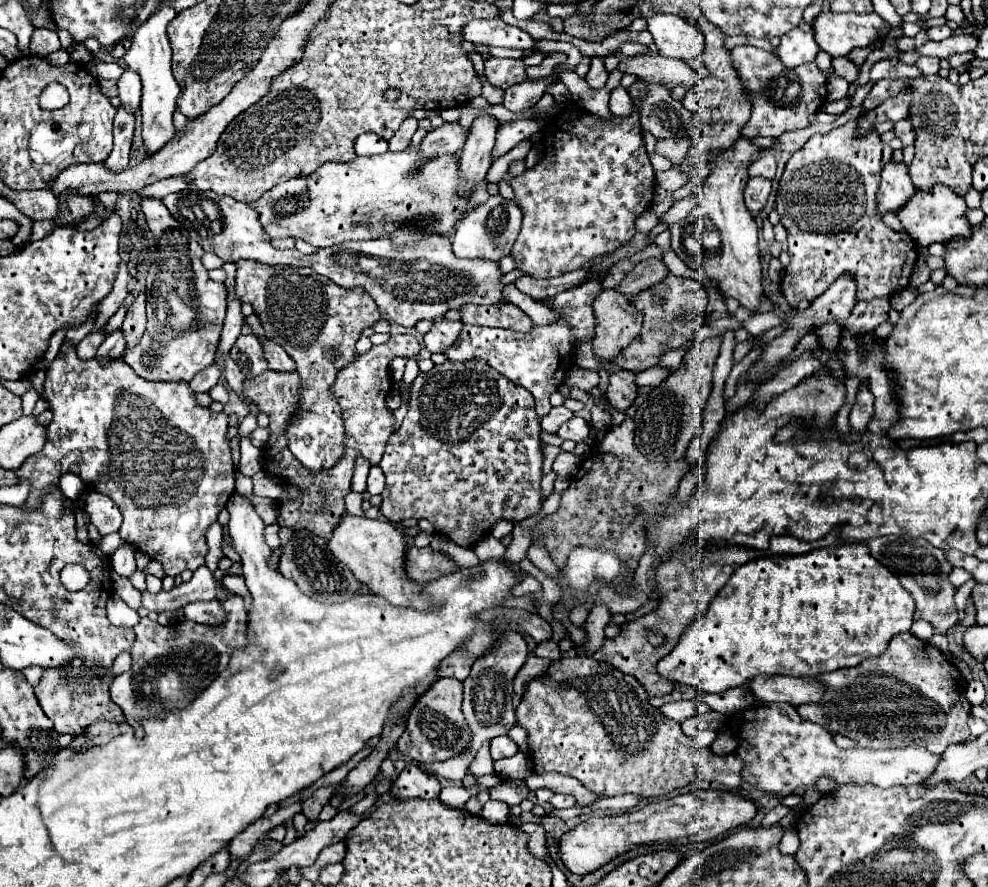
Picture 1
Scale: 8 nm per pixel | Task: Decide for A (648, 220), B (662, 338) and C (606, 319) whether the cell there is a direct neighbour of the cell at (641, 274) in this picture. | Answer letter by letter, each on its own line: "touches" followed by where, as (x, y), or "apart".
A: apart
B: touches (651, 285)
C: touches (621, 293)

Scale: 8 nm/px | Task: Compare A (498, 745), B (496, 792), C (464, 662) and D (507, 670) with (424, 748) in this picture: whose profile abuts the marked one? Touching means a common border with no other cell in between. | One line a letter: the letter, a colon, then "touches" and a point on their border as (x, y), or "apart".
A: apart
B: apart
C: touches (451, 676)
D: touches (468, 728)

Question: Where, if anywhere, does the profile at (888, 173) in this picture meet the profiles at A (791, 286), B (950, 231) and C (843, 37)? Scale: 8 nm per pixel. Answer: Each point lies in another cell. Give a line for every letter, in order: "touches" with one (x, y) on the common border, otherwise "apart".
A: touches (876, 192)
B: touches (905, 202)
C: apart

